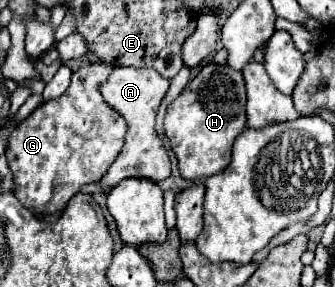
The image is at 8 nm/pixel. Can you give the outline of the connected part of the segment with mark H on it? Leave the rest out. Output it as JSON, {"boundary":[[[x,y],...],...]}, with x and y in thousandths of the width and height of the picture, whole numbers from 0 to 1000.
{"boundary":[[[648,220],[606,226],[493,401],[493,470],[528,540],[546,624],[588,631],[666,596],[690,568],[696,491],[731,443],[731,282],[719,247]]]}

